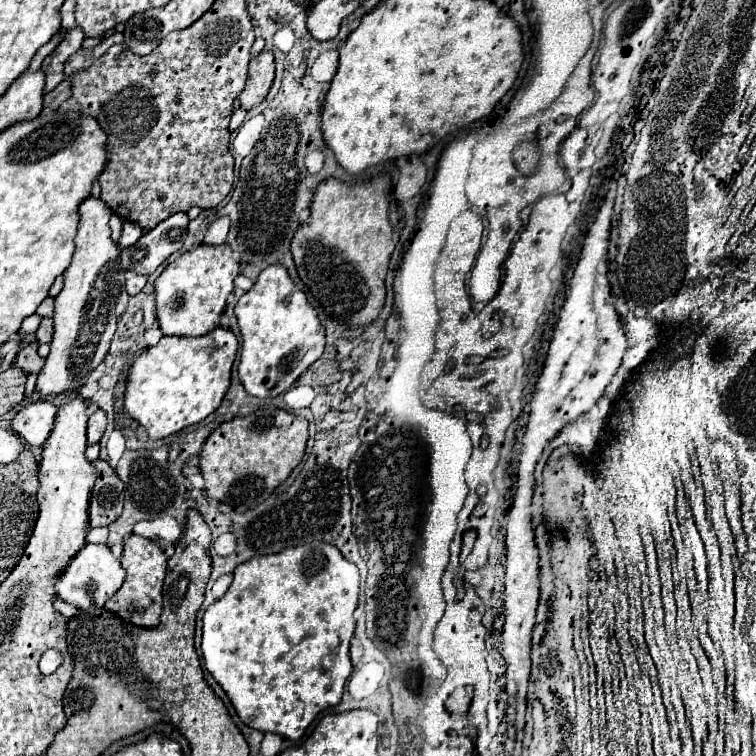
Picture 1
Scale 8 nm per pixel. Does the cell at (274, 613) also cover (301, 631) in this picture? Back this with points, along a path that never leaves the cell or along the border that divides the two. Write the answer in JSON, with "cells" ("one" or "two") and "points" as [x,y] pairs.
{"cells":"one","points":[[285,621]]}

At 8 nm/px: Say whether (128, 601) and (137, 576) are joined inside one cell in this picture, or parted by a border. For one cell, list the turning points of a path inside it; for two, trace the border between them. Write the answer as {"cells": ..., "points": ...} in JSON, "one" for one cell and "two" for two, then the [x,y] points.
{"cells":"one","points":[[136,595]]}

